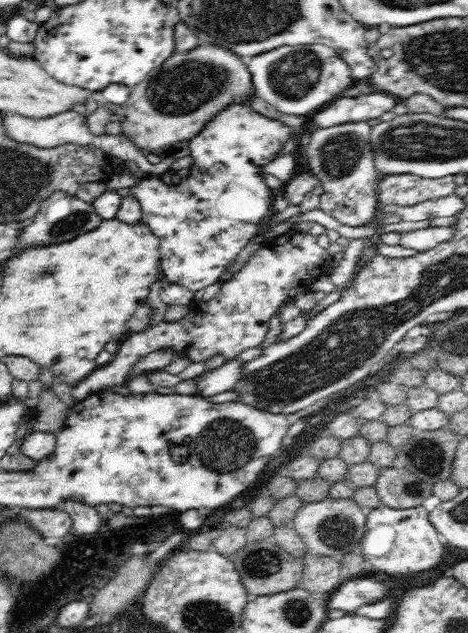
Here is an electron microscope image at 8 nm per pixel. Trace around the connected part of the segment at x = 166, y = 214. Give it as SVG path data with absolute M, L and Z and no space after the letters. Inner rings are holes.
M234 104L215 120L209 121L207 127L189 141L195 162L188 178L182 179L176 186L165 185L145 175L129 188L130 195L140 203L141 220L159 237L160 271L166 283L178 283L196 292L218 282L226 267L250 243L251 237L257 235L257 230L268 221L269 215L275 212L271 203L278 191L269 188L257 172L260 172L259 165L276 158L275 153L292 135L292 127L260 115L249 105Z

